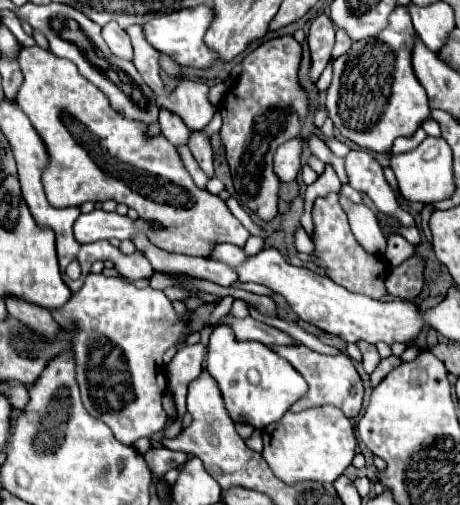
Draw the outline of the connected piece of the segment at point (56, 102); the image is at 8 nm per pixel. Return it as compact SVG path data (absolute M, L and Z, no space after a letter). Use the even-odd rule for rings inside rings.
M34 45L34 47L24 47L20 51L20 65L24 73L24 83L18 91L16 103L28 115L30 123L34 125L34 129L40 133L40 137L48 147L50 163L42 175L42 185L48 201L54 207L70 207L70 205L82 205L86 201L96 203L106 199L114 199L116 203L126 203L128 207L136 209L142 219L154 219L166 227L166 231L150 233L148 239L156 247L170 253L208 257L212 245L218 241L244 247L250 233L230 213L226 201L222 201L218 195L198 189L190 173L184 169L176 147L168 143L162 135L156 135L156 141L146 139L144 137L146 127L138 121L118 115L110 107L106 95L88 79L84 79L72 61L60 59L50 51L44 51L38 45ZM52 65L60 65L60 75L56 71L52 73Z

